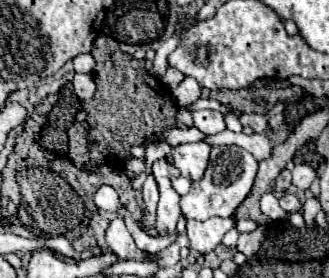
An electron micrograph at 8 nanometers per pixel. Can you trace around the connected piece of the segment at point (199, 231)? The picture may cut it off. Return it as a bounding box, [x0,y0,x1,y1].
[186,217,234,255]

